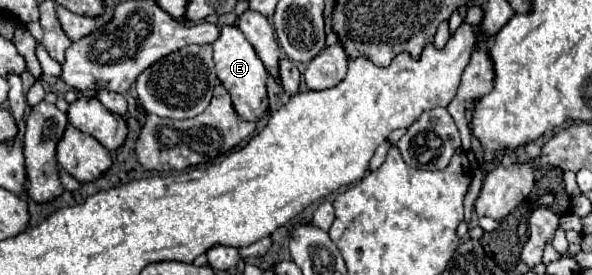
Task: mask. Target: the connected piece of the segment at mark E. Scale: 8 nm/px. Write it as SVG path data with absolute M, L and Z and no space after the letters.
M224 25L220 29L220 37L212 43L212 47L214 47L214 63L216 63L218 79L228 89L228 93L234 101L236 113L246 121L260 120L260 117L268 111L268 99L266 99L268 73L266 73L264 63L256 55L254 47L246 41L244 33L236 25Z

